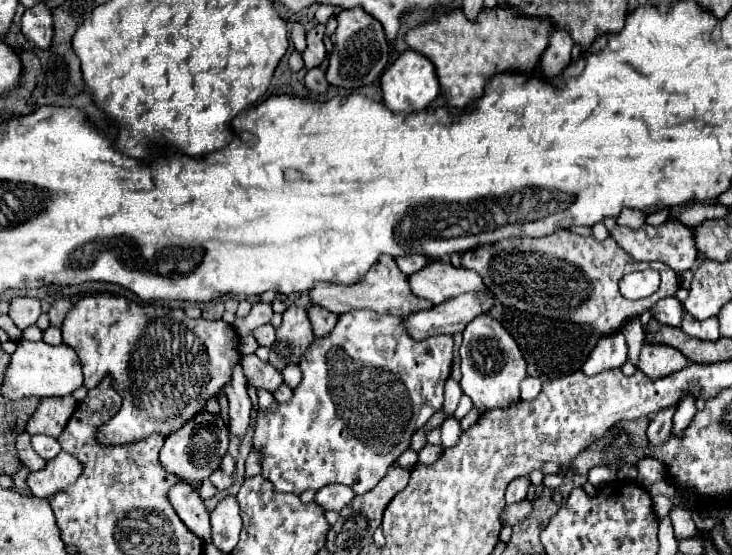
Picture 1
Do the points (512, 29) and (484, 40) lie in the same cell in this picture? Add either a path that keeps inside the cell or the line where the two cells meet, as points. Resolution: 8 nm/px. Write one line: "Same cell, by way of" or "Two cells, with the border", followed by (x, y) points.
Same cell, by way of (498, 33)

